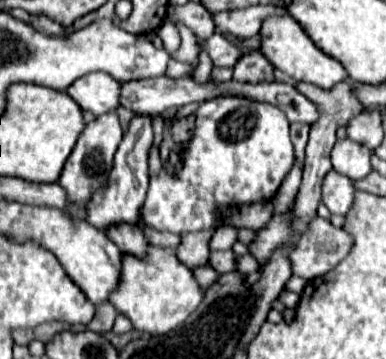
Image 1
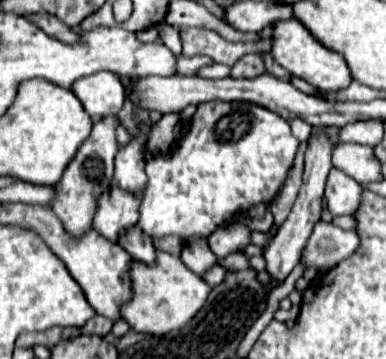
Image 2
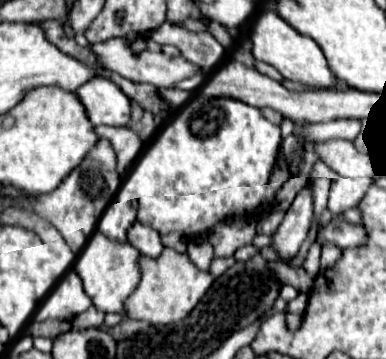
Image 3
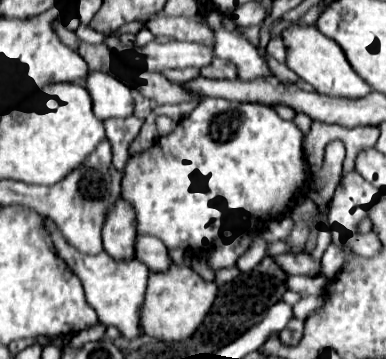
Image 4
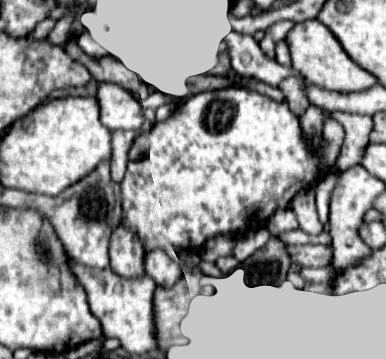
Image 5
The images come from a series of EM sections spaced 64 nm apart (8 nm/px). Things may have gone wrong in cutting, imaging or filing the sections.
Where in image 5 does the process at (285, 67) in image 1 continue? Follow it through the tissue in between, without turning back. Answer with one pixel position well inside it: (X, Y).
(315, 53)

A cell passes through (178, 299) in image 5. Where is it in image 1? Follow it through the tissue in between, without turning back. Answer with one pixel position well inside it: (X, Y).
(159, 294)

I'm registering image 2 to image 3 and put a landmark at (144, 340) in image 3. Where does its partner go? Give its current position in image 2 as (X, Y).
(148, 351)

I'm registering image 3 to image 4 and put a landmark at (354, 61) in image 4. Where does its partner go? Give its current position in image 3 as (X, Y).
(329, 54)

